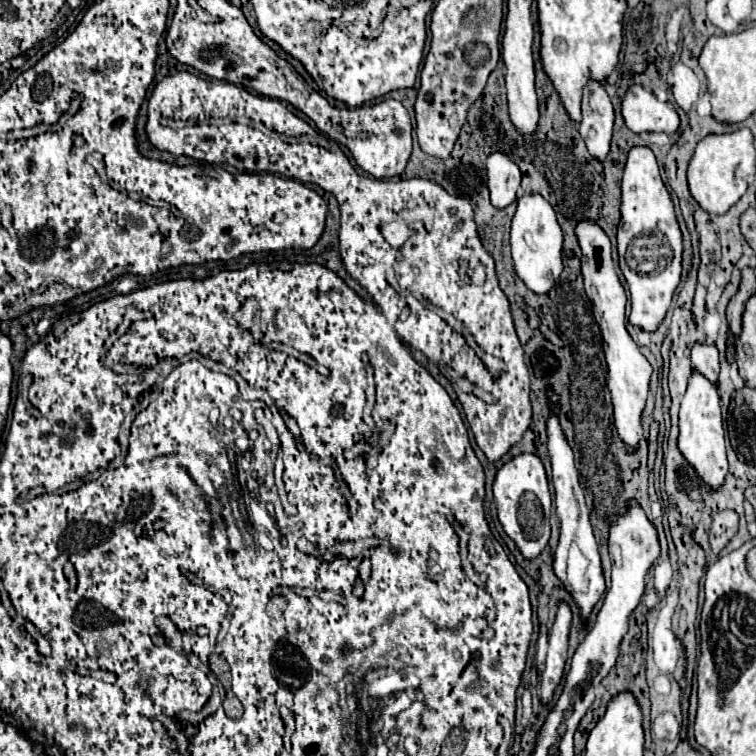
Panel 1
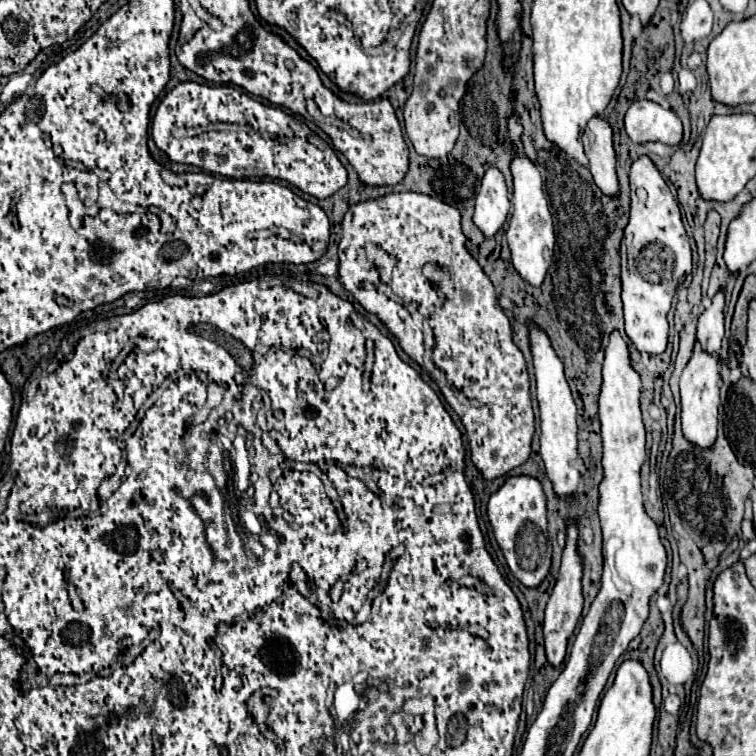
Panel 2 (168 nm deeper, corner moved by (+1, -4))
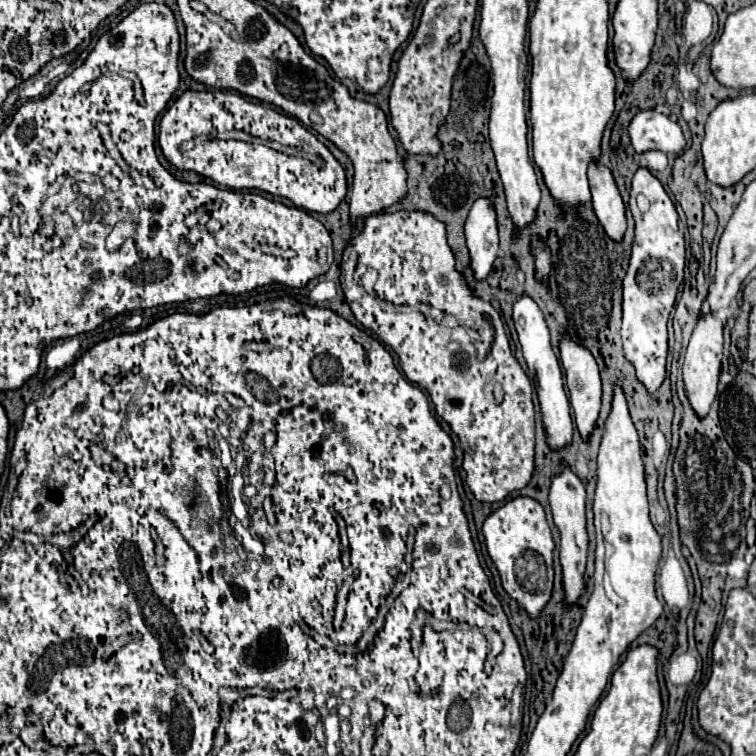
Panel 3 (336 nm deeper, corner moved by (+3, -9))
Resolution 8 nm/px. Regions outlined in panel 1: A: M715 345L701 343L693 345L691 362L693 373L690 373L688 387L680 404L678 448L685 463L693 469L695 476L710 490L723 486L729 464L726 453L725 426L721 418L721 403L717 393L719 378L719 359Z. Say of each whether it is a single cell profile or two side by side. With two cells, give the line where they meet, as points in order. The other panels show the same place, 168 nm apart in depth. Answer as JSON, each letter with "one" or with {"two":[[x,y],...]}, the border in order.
{"A":{"two":[[694,369],[705,376],[715,385]]}}

